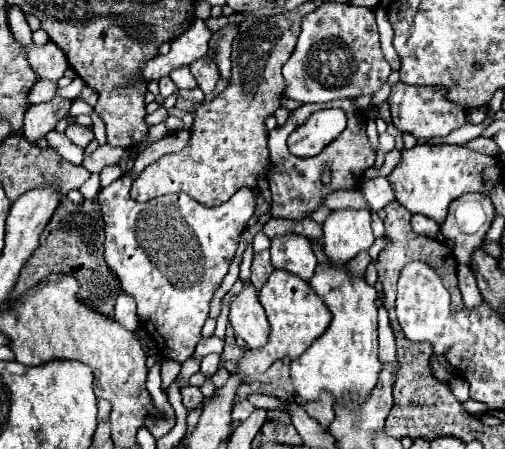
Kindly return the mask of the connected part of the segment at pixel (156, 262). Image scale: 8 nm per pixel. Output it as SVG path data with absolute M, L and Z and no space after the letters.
M176 131L146 147L134 171L104 187L98 195L104 229L106 229L106 261L122 283L122 291L138 305L142 327L154 337L154 345L162 359L184 363L192 357L200 331L208 319L208 303L220 287L238 249L238 237L254 215L256 201L248 187L240 187L232 199L220 207L204 207L188 195L176 195L176 203L138 203L130 197L132 181L166 153L182 151L190 141L188 131Z

